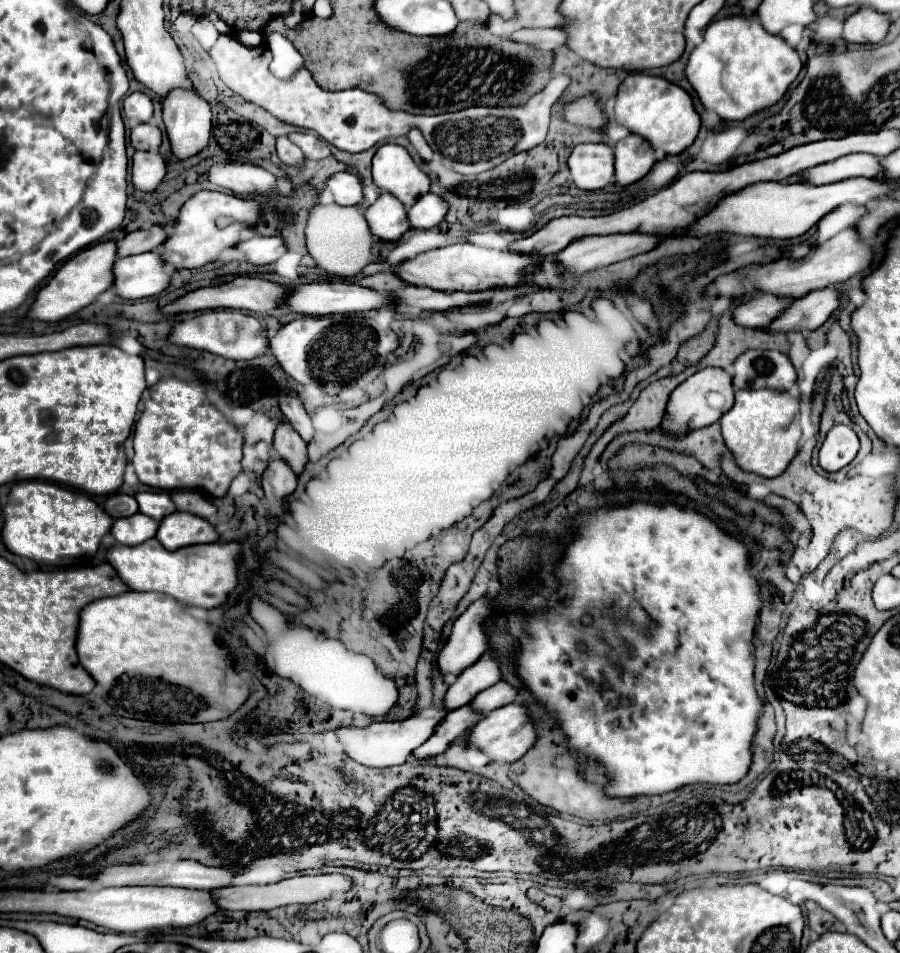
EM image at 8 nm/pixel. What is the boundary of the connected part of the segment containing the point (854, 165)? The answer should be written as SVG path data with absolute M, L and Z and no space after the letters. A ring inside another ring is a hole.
M847 154L837 160L831 160L827 164L807 168L807 172L801 172L803 182L807 184L831 184L855 176L873 178L881 170L879 158L871 154Z

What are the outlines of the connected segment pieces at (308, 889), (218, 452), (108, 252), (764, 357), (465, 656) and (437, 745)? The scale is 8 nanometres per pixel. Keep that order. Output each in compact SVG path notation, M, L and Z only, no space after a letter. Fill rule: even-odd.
M327 874L327 876L297 876L289 880L281 880L277 884L265 884L265 886L227 886L217 888L215 896L219 896L219 908L221 910L271 910L277 906L287 904L311 904L317 900L325 900L331 896L339 896L345 890L349 890L351 880L341 874Z
M165 378L149 388L149 400L145 412L135 426L135 466L137 478L153 488L161 490L199 490L211 498L227 494L231 480L241 472L241 446L243 438L235 426L231 426L223 414L207 402L205 388L199 382L185 382L179 378Z
M103 242L97 246L91 246L83 252L79 252L79 256L73 256L71 260L67 260L57 272L55 276L51 276L47 280L47 284L43 288L39 288L35 302L31 304L27 318L29 320L43 320L43 322L57 322L63 320L65 316L71 316L75 312L79 312L81 308L89 306L97 294L101 294L103 290L107 290L113 282L113 274L111 274L111 266L117 260L117 248L115 242Z
M747 350L733 362L733 388L793 390L797 372L787 354L777 350Z
M481 598L455 620L451 636L435 660L437 670L443 676L459 676L465 668L481 658L487 646L487 636L481 624L487 614L489 610L485 606L485 600Z
M469 706L449 712L443 718L443 722L435 728L433 736L413 752L413 758L427 758L427 756L441 754L453 740L461 738L469 730L469 722L475 722L475 718L479 716Z

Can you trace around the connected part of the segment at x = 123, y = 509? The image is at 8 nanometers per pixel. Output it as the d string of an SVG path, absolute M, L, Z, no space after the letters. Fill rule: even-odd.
M111 494L105 504L103 504L103 510L113 518L125 518L125 516L133 516L139 506L137 506L137 500L129 494Z

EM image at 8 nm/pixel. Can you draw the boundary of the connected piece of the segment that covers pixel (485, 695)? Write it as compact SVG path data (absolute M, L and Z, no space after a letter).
M497 682L491 688L485 688L483 692L479 692L469 704L481 712L481 714L489 714L491 710L505 706L509 702L513 702L513 698L517 696L517 690L505 682Z

